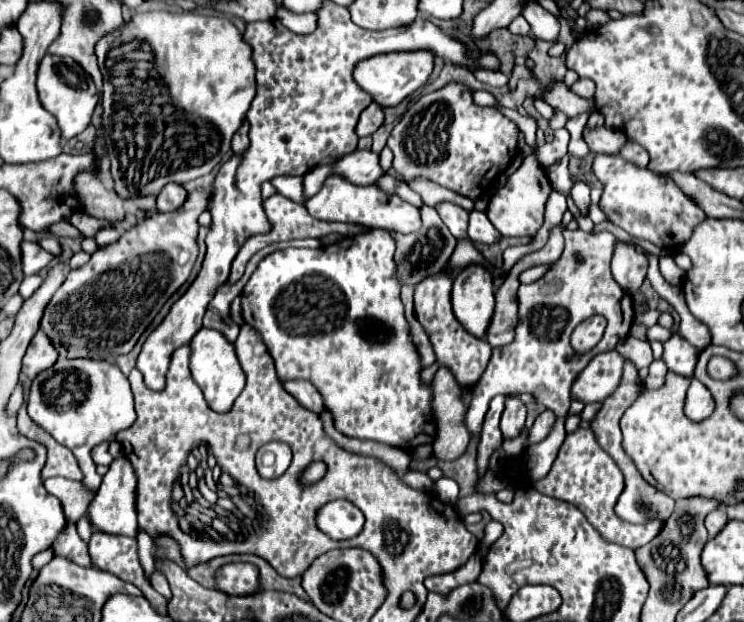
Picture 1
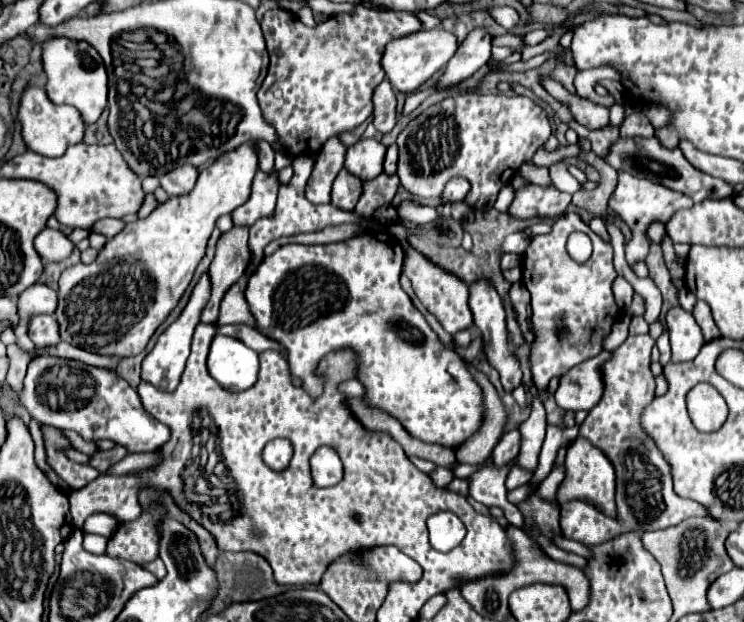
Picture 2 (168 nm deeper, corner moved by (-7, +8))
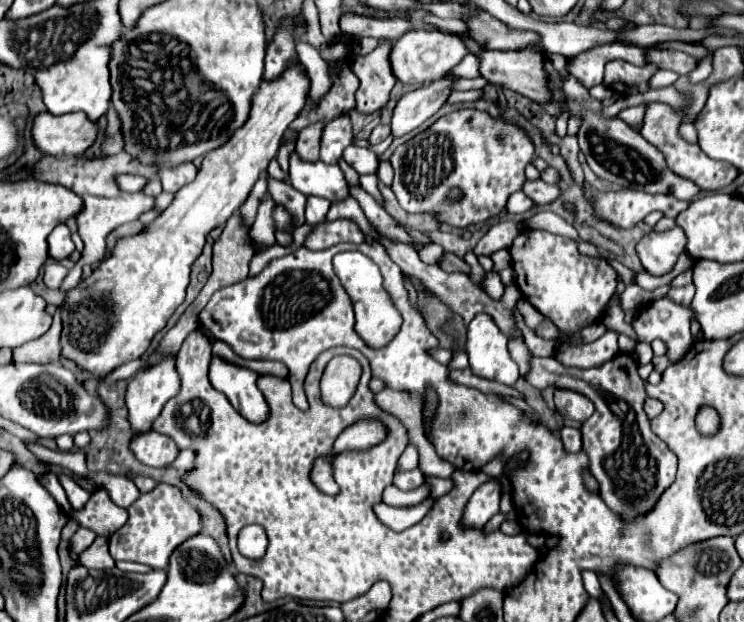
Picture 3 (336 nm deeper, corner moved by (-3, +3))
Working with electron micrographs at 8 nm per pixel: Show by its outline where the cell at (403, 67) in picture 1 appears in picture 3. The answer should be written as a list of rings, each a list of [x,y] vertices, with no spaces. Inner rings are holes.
[[[412,29],[406,35],[402,35],[398,41],[392,43],[392,53],[390,53],[390,65],[392,73],[400,83],[406,85],[422,85],[430,83],[444,73],[448,73],[452,67],[456,67],[464,57],[468,55],[468,49],[464,41],[458,35],[450,35],[438,29]]]

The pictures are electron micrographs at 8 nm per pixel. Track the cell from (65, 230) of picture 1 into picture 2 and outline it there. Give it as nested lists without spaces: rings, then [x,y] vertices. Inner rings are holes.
[[[108,218],[108,220],[100,220],[100,224],[96,224],[94,232],[102,234],[102,236],[106,236],[106,238],[110,240],[110,238],[114,238],[122,228],[124,228],[124,222],[122,222],[122,220]]]

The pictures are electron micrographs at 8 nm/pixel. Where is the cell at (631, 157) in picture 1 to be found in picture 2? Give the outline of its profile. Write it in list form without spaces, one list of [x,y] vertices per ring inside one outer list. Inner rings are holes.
[[[634,112],[622,122],[620,136],[624,136],[624,138],[634,138],[634,136],[648,138],[648,136],[654,136],[654,128],[642,112]]]

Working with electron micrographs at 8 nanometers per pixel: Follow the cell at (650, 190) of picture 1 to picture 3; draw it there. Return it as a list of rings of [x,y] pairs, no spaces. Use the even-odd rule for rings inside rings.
[[[584,182],[586,197],[596,213],[616,227],[628,229],[642,221],[652,211],[662,211],[664,217],[676,217],[688,207],[688,201],[678,201],[668,195],[650,195],[634,189],[600,193]]]

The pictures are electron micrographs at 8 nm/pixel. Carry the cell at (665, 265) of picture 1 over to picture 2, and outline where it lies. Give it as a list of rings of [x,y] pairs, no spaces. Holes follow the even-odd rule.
[[[659,221],[653,222],[649,226],[647,230],[647,234],[653,242],[660,245],[665,235],[665,224]]]

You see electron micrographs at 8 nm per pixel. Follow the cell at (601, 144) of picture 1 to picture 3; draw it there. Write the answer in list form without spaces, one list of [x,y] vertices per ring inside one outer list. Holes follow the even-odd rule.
[[[532,45],[532,49],[516,51],[486,51],[480,55],[480,75],[492,85],[502,85],[536,101],[538,105],[546,105],[548,97],[552,95],[548,93],[548,73],[544,73],[544,55],[546,53],[542,49],[536,49],[536,45]]]

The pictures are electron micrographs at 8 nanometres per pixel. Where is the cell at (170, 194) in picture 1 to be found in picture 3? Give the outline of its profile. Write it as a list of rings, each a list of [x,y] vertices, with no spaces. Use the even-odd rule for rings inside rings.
[[[182,163],[178,167],[162,167],[158,171],[162,187],[168,193],[178,193],[184,185],[194,181],[196,173],[198,173],[198,169],[194,167],[194,163]]]

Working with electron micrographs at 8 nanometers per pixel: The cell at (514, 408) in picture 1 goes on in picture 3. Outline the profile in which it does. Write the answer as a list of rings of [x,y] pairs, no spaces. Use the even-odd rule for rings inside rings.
[[[490,479],[486,483],[482,483],[476,493],[472,493],[466,511],[464,511],[464,523],[472,525],[472,527],[482,527],[490,521],[492,515],[496,515],[500,511],[500,481],[498,479]]]

